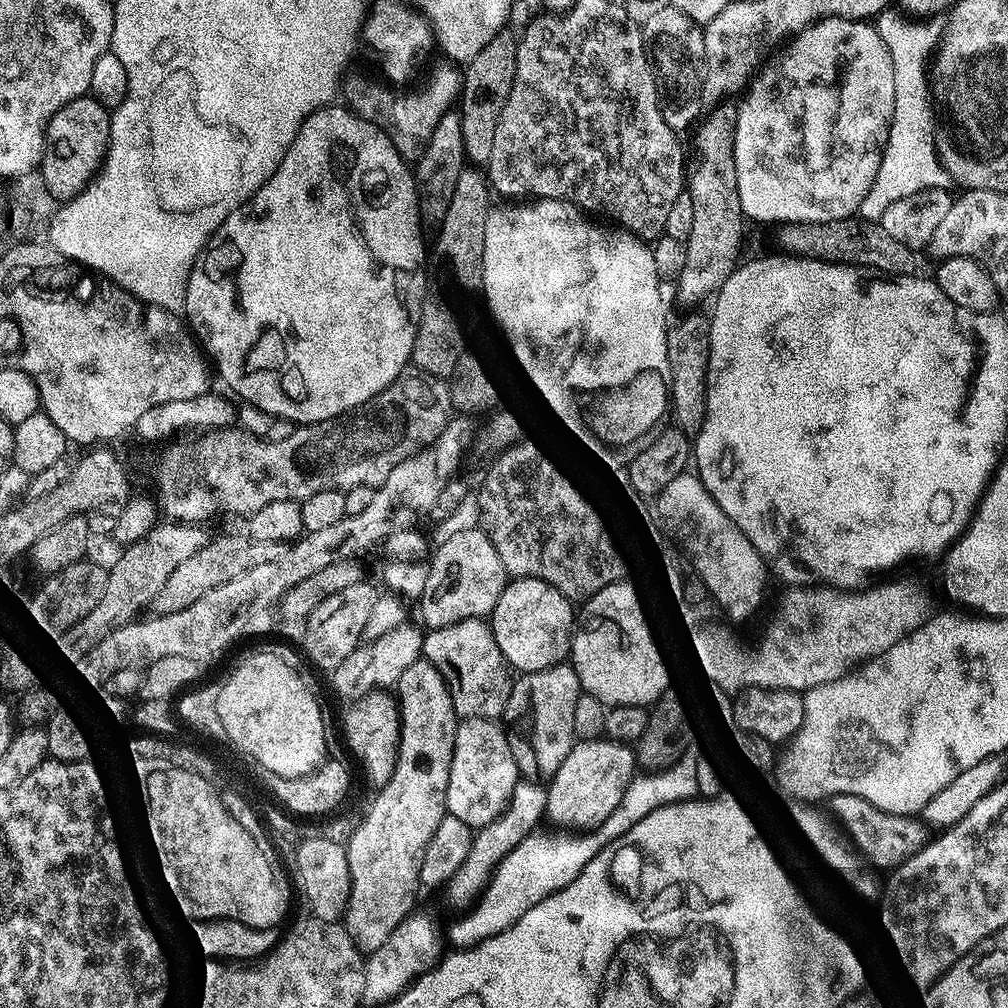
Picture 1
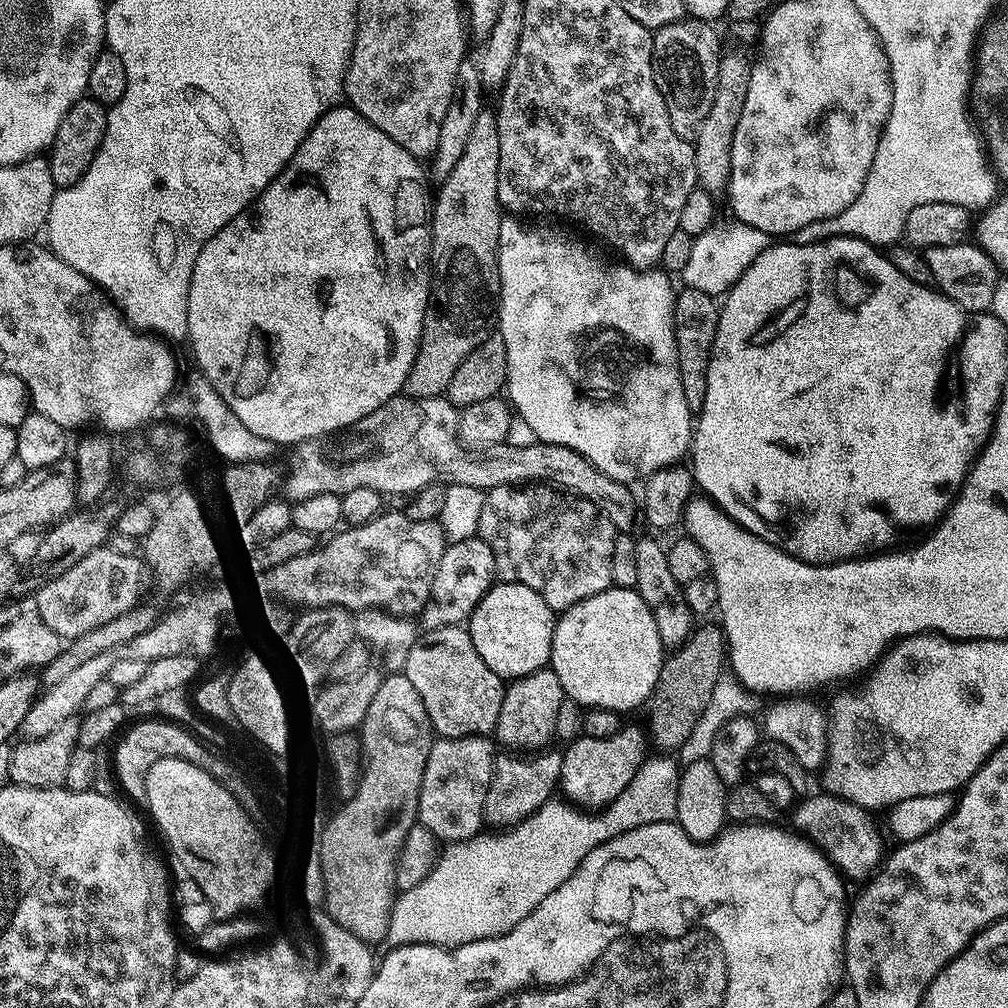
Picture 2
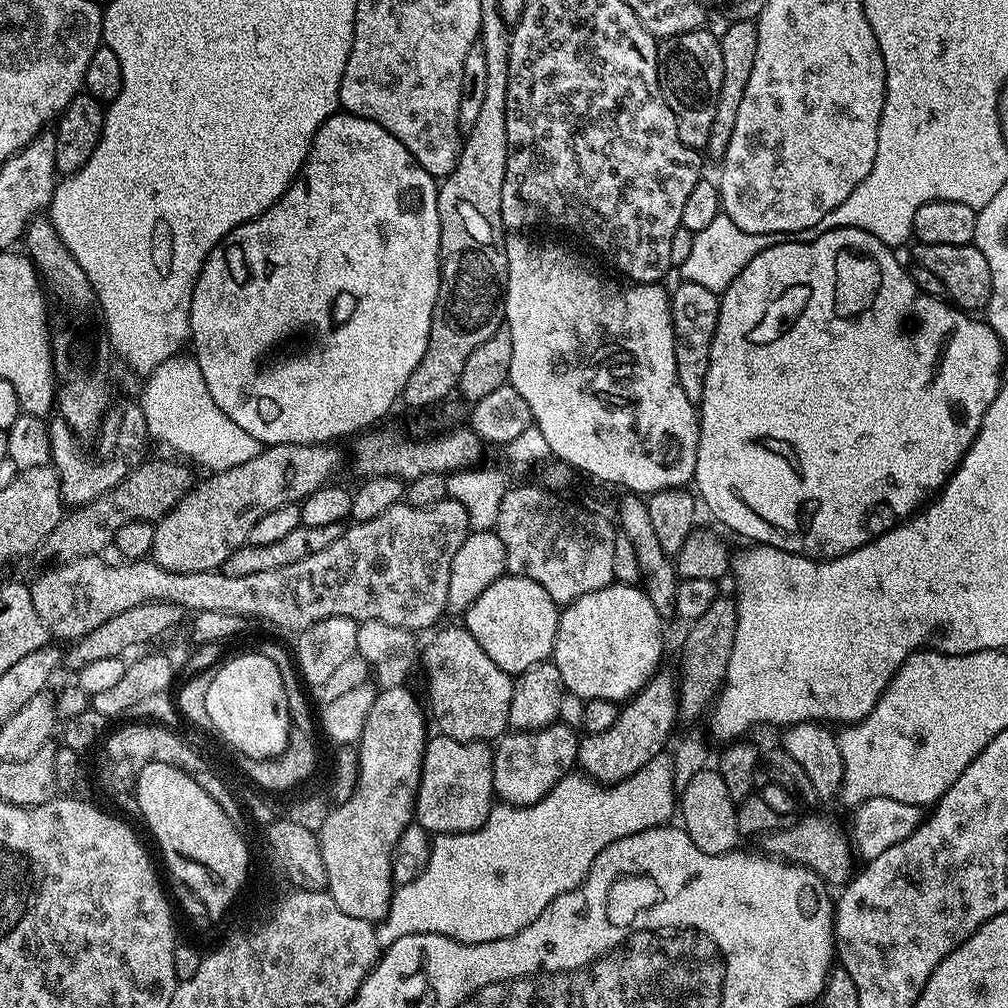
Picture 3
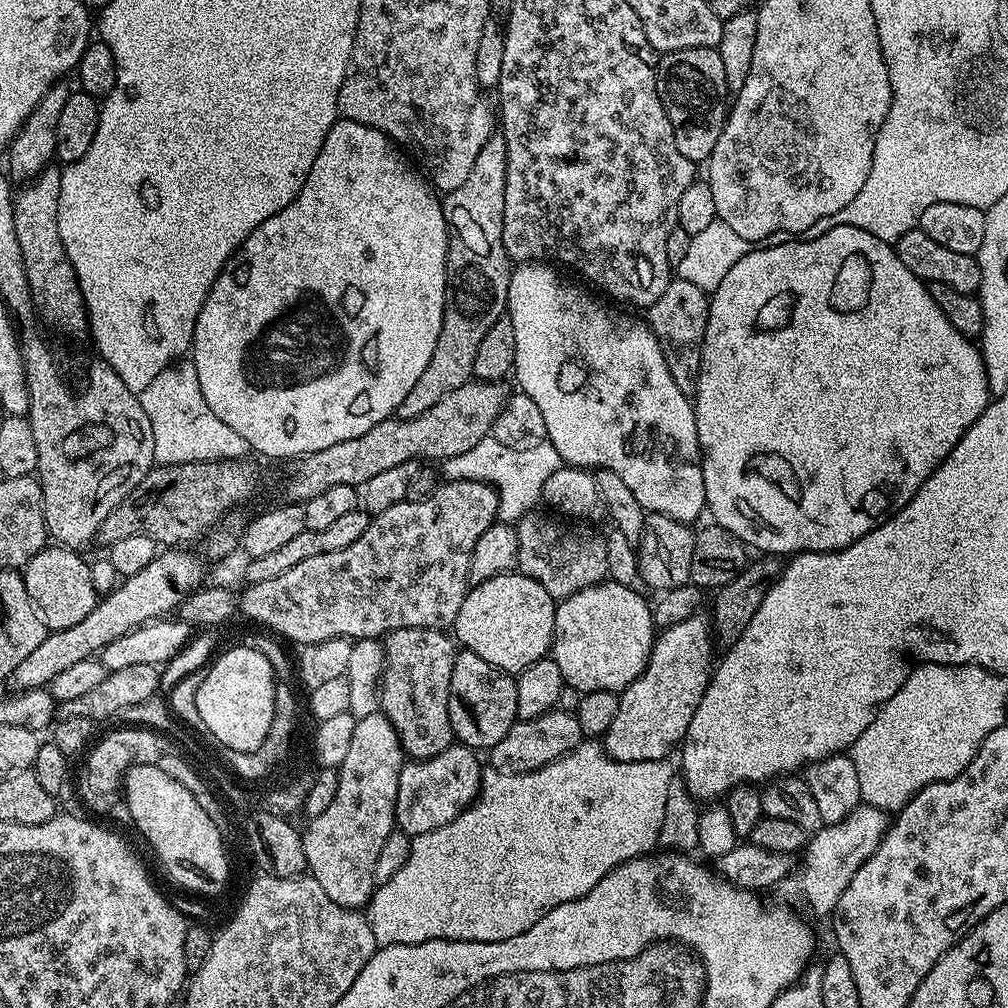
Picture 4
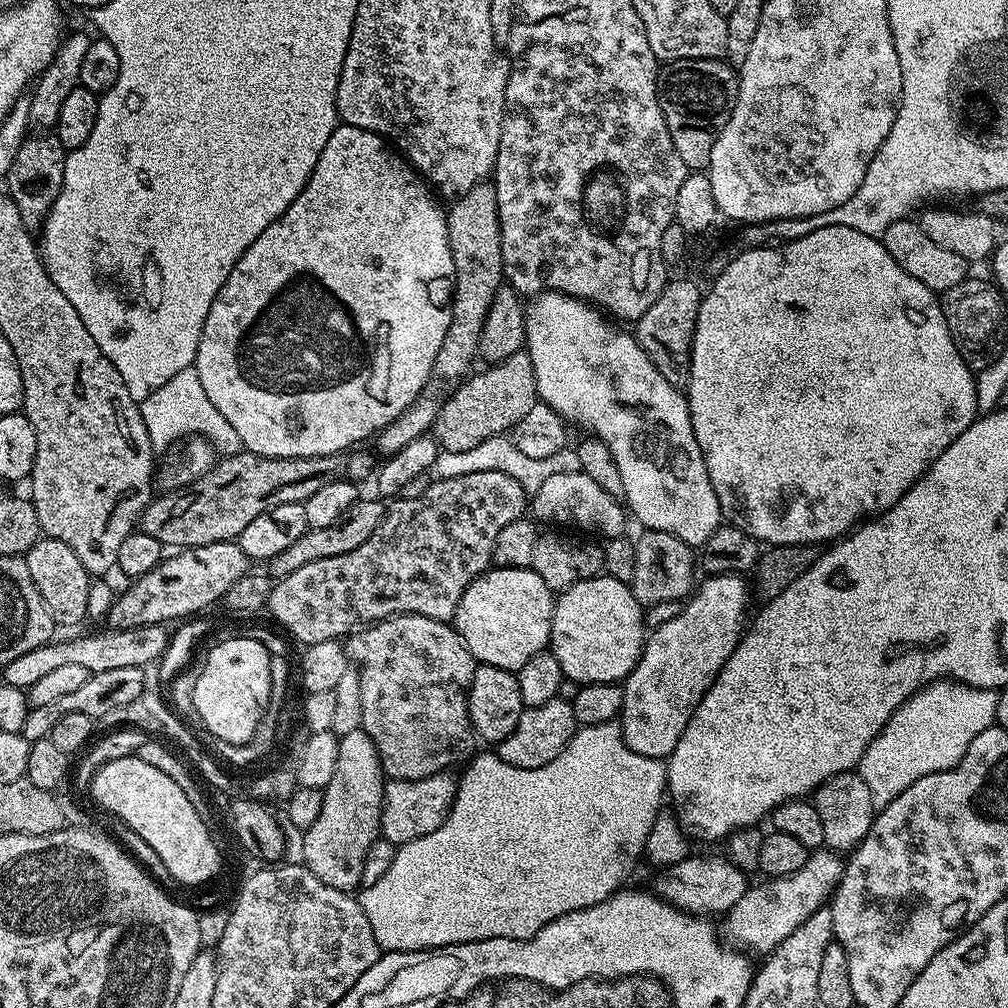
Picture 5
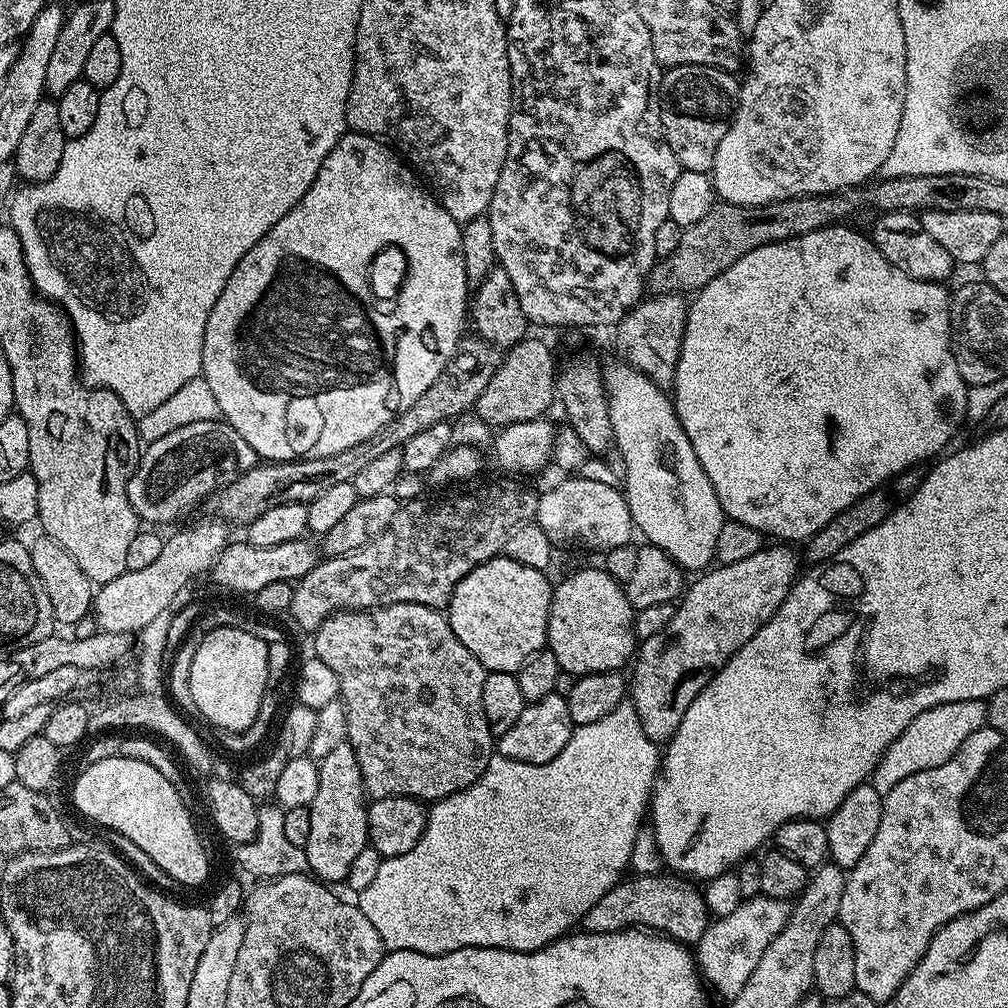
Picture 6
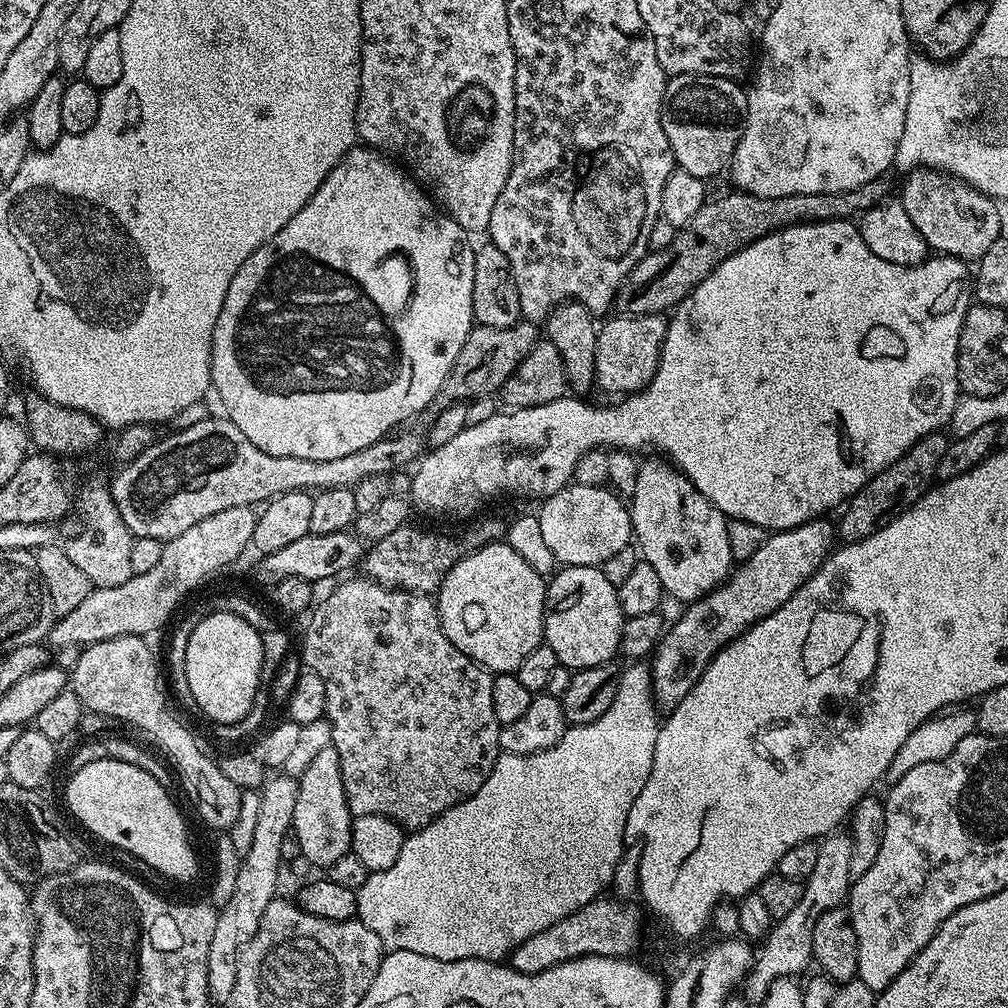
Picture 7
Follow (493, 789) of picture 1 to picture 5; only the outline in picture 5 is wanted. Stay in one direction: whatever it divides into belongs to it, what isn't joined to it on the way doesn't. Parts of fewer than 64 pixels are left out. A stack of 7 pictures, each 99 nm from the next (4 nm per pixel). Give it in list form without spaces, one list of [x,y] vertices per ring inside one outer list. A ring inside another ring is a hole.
[[[451,771],[439,772],[421,780],[388,780],[380,811],[381,837],[399,846],[438,830],[452,808],[457,783],[457,777]]]

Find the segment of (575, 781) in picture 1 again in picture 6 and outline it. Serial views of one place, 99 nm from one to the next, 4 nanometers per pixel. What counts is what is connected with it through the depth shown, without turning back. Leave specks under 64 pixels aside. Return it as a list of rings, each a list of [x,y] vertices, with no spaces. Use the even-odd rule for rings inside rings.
[[[784,542],[773,543],[758,550],[750,558],[742,562],[730,562],[719,566],[712,566],[703,574],[697,575],[696,580],[687,585],[682,599],[675,605],[676,613],[662,630],[658,630],[653,637],[646,637],[639,645],[631,665],[630,702],[636,708],[638,718],[642,722],[642,730],[658,746],[672,739],[682,723],[686,710],[690,710],[690,702],[702,694],[702,690],[722,670],[724,663],[729,660],[782,606],[782,602],[792,591],[801,571],[801,557],[795,547]]]

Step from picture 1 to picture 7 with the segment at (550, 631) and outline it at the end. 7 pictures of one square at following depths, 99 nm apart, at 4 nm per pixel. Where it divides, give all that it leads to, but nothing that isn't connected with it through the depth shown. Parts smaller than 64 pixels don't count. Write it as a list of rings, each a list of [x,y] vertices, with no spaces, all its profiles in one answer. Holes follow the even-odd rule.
[[[493,542],[476,548],[467,553],[448,571],[446,578],[435,593],[436,608],[440,612],[440,625],[462,650],[462,654],[469,656],[475,664],[488,669],[493,674],[512,674],[522,661],[544,639],[544,614],[546,611],[546,580],[539,576],[520,557],[507,542]]]

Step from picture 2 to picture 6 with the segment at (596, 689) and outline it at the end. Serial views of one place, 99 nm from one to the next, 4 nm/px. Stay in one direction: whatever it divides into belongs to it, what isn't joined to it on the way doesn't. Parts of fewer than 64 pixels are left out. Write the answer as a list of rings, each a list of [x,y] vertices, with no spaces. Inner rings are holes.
[[[596,566],[596,568],[580,568],[577,572],[572,572],[559,585],[558,583],[552,590],[552,605],[548,611],[548,643],[546,647],[552,651],[554,658],[558,658],[558,666],[561,673],[567,674],[569,677],[579,678],[582,676],[589,676],[595,672],[614,672],[623,669],[623,664],[627,665],[633,659],[634,653],[638,648],[638,637],[633,628],[634,610],[628,601],[627,591],[614,578],[610,578],[610,574],[605,572],[603,567]]]

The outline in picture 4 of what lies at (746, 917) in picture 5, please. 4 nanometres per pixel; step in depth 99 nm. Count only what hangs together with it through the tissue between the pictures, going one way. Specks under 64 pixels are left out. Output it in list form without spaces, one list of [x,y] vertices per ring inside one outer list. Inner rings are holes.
[[[861,802],[843,824],[820,826],[811,833],[796,884],[814,915],[831,917],[835,913],[836,903],[842,898],[846,886],[850,886],[850,878],[868,861],[870,854],[878,850],[882,838],[888,833],[889,823],[889,813],[883,808]]]

